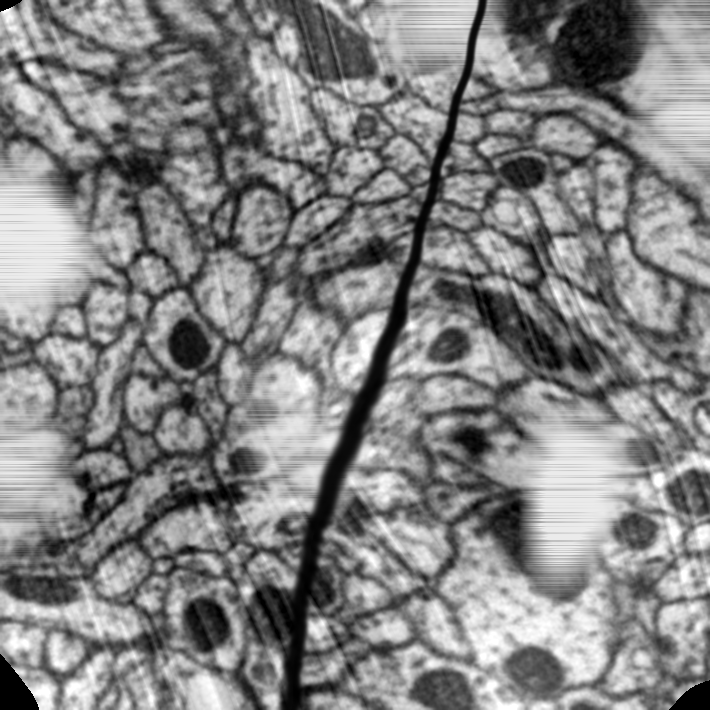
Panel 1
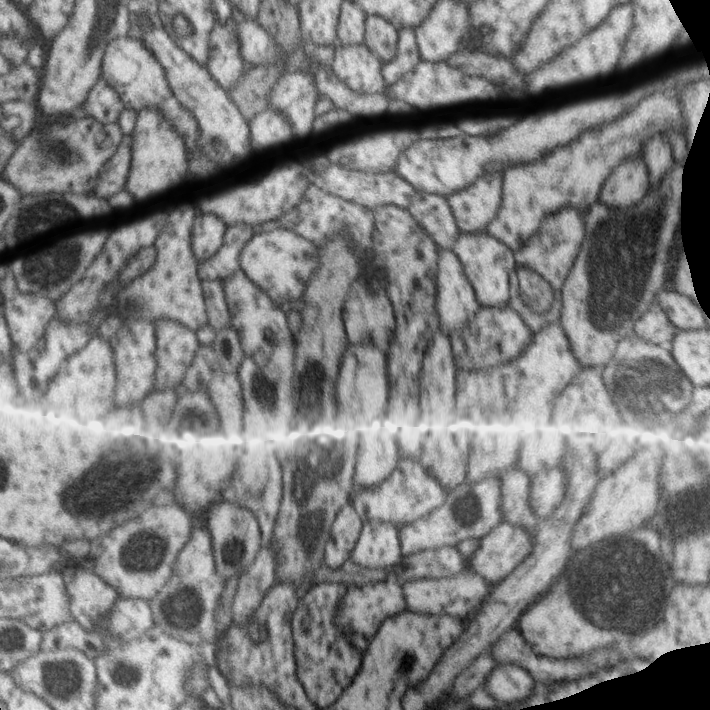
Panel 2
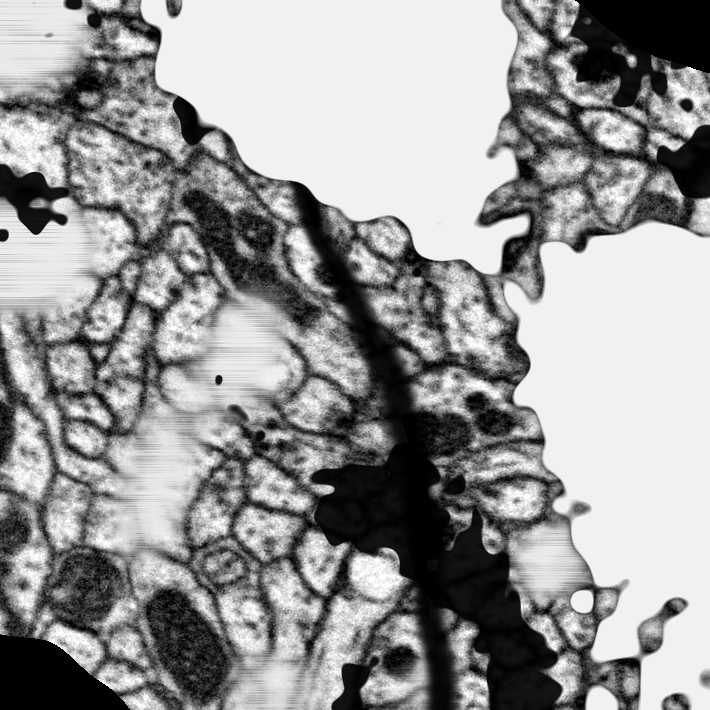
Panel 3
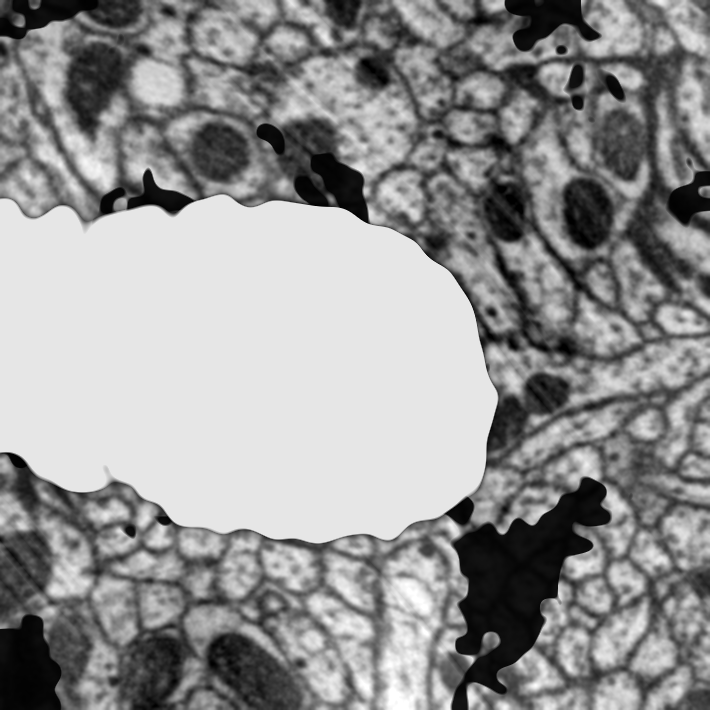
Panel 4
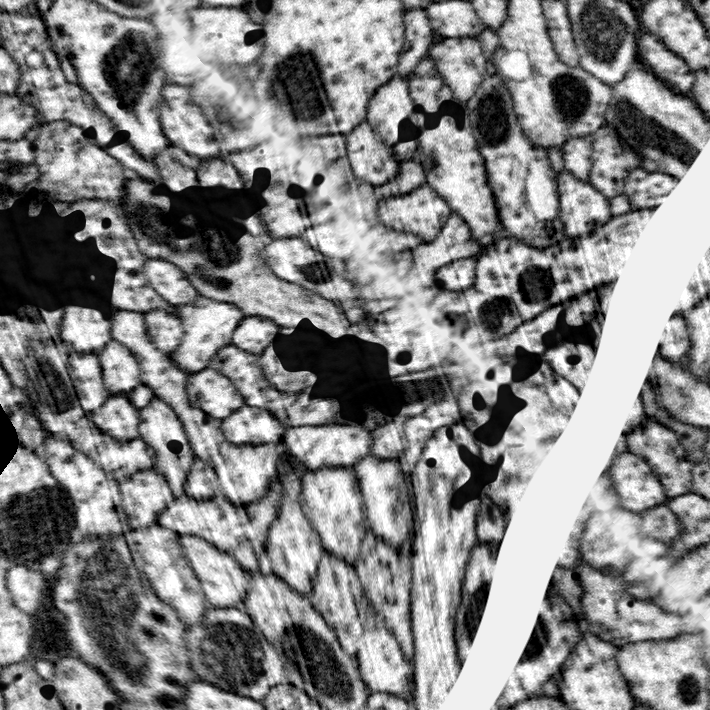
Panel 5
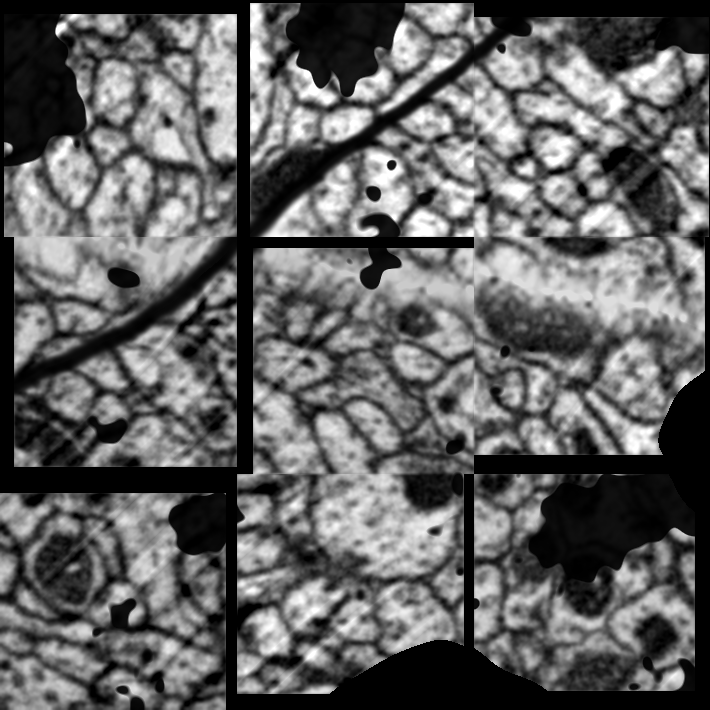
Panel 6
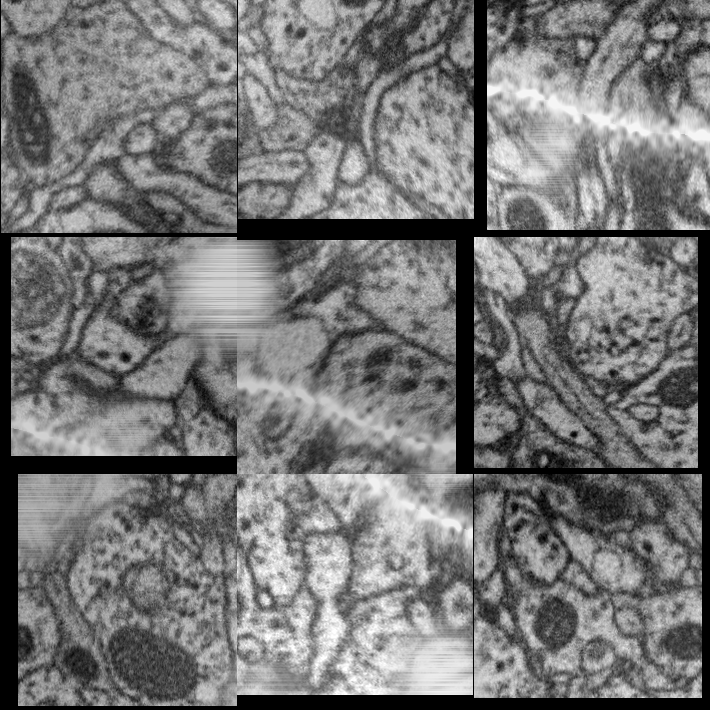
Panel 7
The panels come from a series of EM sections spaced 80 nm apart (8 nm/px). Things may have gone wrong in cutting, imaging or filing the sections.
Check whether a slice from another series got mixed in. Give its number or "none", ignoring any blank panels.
7

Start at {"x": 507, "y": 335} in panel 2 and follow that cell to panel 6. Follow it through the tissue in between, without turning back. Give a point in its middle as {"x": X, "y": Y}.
{"x": 401, "y": 43}

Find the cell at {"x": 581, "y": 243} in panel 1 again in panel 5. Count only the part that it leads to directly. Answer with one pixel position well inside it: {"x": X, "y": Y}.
{"x": 165, "y": 330}

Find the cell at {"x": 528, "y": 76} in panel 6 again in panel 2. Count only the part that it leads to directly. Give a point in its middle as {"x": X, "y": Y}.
{"x": 548, "y": 486}

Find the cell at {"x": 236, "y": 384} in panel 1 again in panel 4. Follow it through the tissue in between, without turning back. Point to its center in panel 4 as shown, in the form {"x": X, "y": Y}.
{"x": 487, "y": 493}

